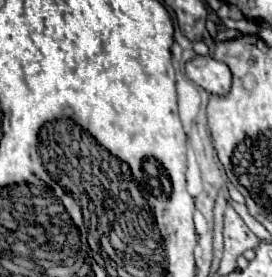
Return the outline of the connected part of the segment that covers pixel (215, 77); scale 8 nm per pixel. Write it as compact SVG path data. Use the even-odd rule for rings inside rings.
M196 55L186 63L186 75L196 85L204 87L208 93L226 95L232 87L232 71L226 63L212 59L210 55Z

